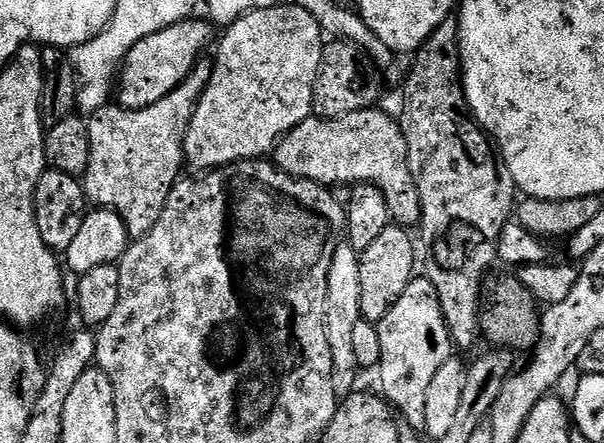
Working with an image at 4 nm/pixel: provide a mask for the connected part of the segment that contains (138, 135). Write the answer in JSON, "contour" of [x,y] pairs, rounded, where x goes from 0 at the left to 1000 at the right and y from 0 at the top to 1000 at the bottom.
{"contour":[[[339,129],[328,133],[311,174],[270,228],[228,251],[175,237],[146,271],[151,352],[137,397],[139,442],[152,465],[192,476],[219,542],[237,537],[257,512],[283,427],[301,397],[306,302],[353,163],[353,142],[343,135]]]}

